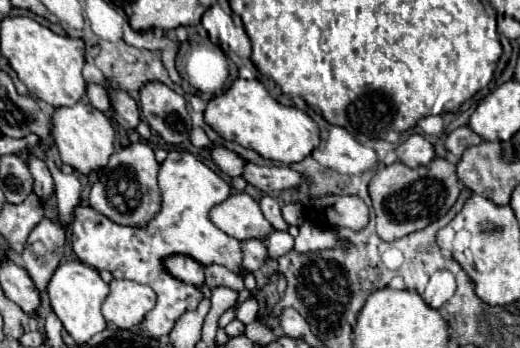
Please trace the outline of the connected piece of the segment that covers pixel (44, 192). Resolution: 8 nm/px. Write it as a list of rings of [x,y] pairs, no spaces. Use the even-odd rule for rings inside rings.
[[[27,154],[27,166],[29,166],[29,172],[33,176],[33,192],[41,198],[41,200],[47,200],[53,192],[53,178],[51,178],[51,172],[47,168],[47,164],[35,156],[35,154]]]

